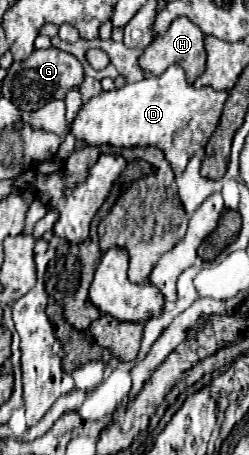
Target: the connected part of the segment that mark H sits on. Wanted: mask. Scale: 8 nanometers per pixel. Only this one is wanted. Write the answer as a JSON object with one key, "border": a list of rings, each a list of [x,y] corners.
{"border":[[[178,17],[172,21],[172,25],[158,37],[154,37],[154,41],[144,49],[144,53],[138,59],[142,71],[152,73],[152,75],[160,75],[164,73],[164,69],[168,69],[168,65],[180,65],[186,71],[186,79],[188,83],[194,83],[196,77],[204,71],[206,65],[206,49],[204,49],[204,33],[186,17]]]}

